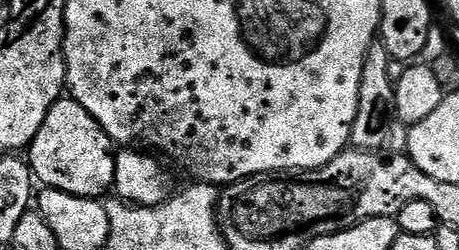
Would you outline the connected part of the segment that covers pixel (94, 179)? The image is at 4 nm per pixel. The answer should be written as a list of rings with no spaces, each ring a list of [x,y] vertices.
[[[61,99],[53,103],[41,131],[29,146],[29,164],[34,180],[40,186],[65,191],[78,197],[106,198],[115,183],[116,146],[111,136],[74,99]]]

